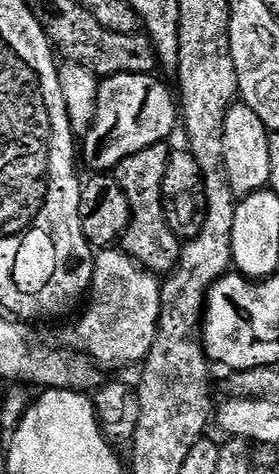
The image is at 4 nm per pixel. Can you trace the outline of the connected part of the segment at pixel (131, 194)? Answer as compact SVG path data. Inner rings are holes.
M167 142L150 145L126 157L114 169L116 181L125 193L131 211L128 230L122 236L122 250L157 277L167 276L176 268L182 246L181 240L177 239L166 221L162 201L162 177L166 177L166 165L172 156L168 146Z

